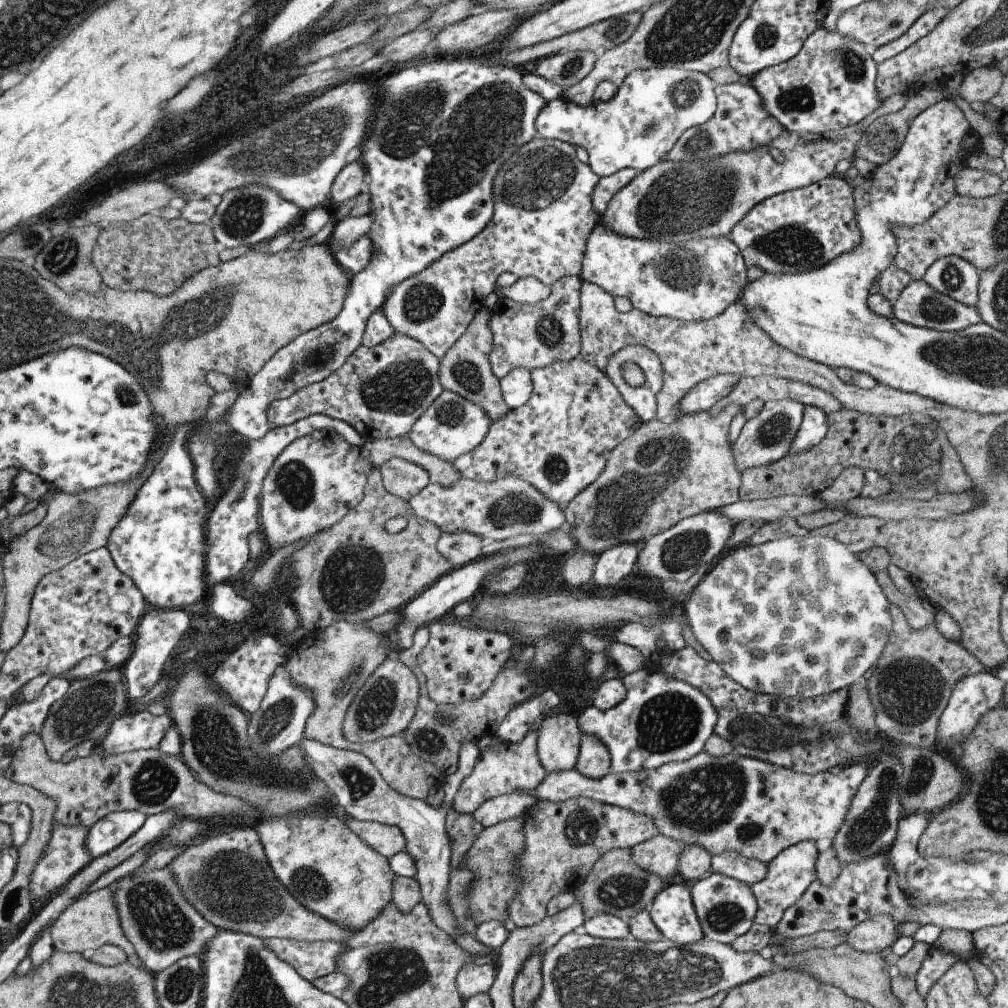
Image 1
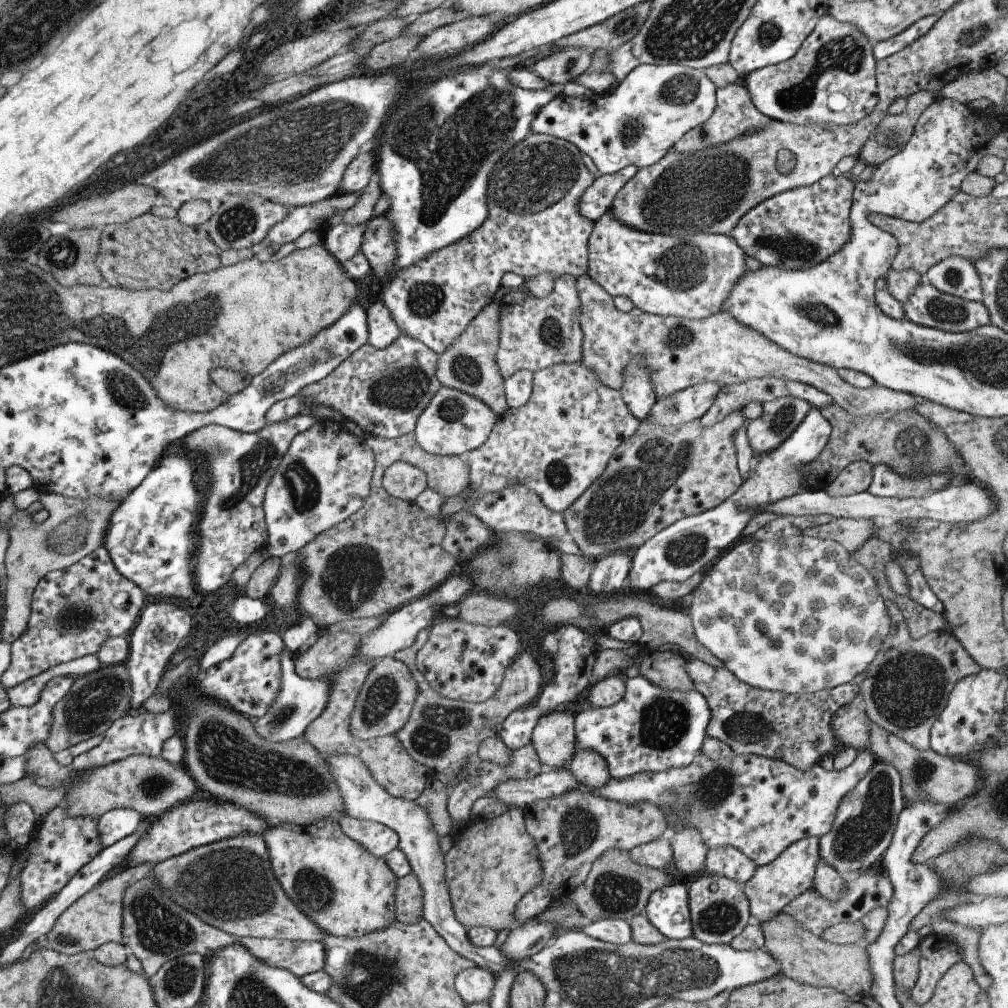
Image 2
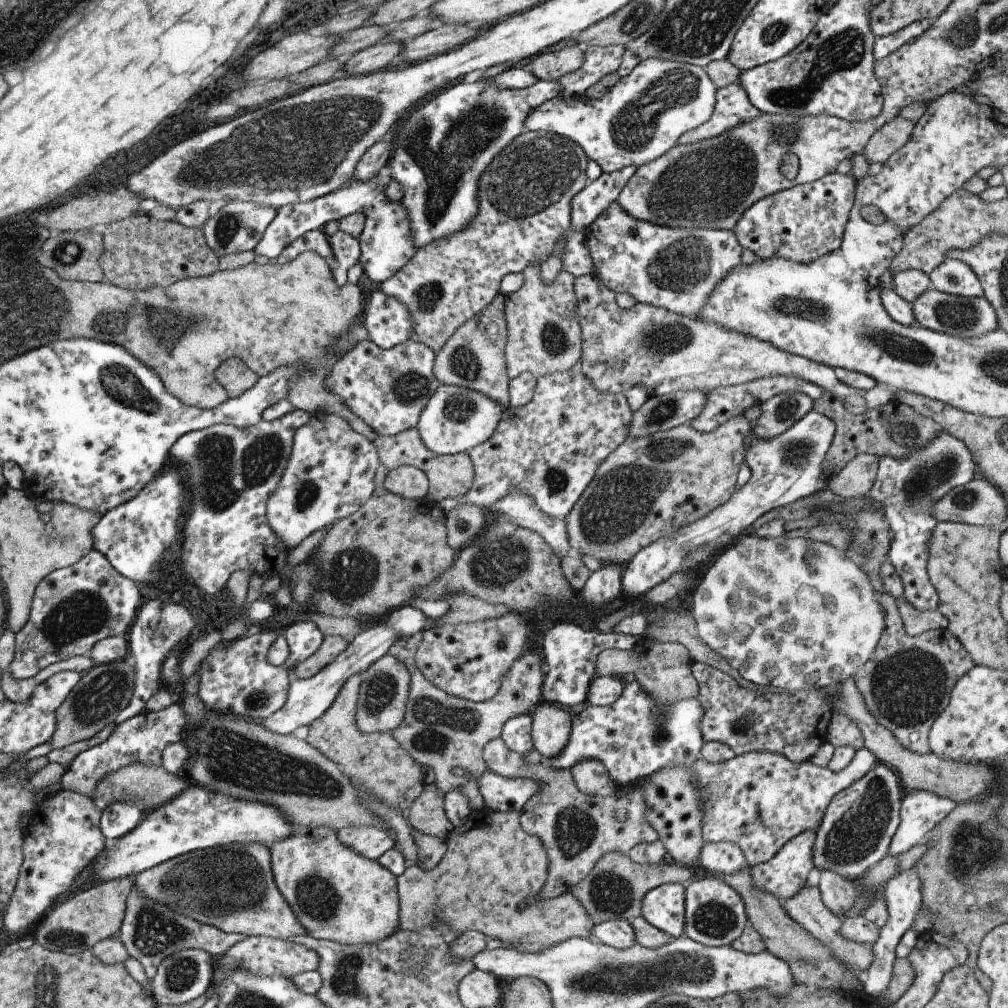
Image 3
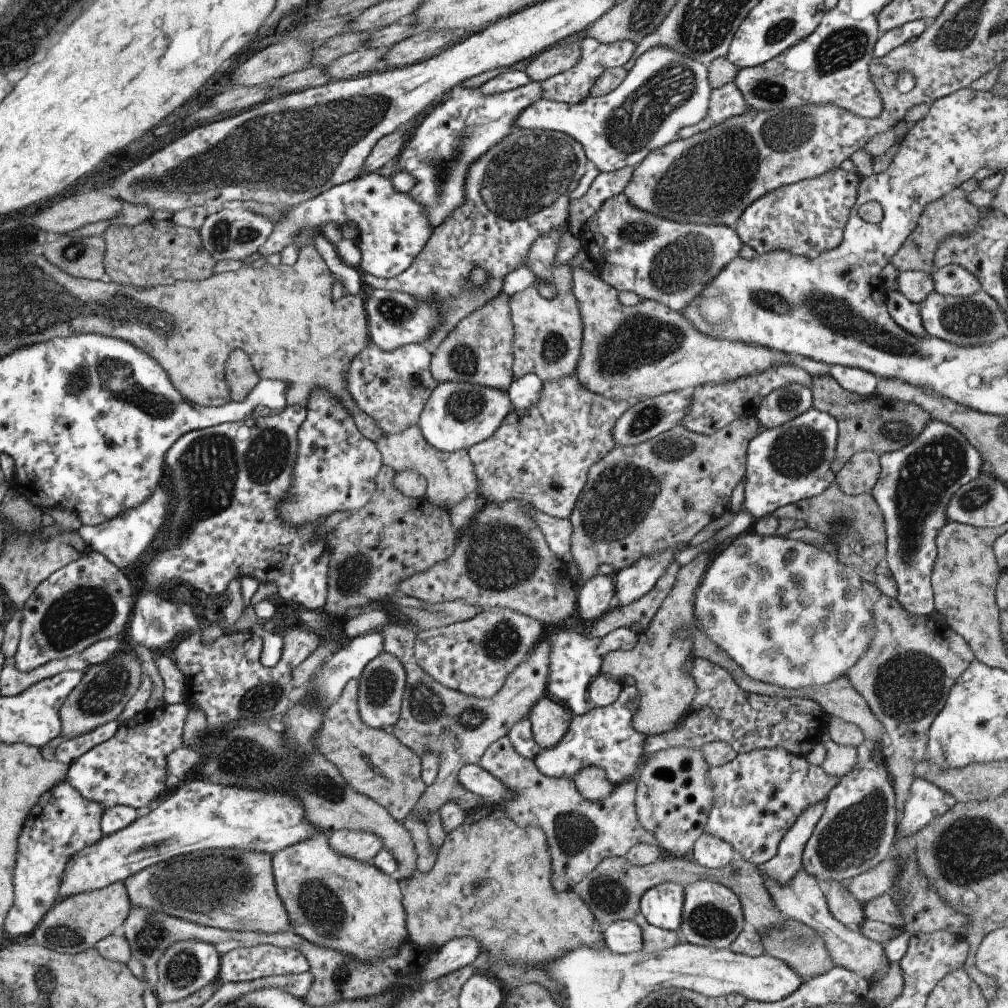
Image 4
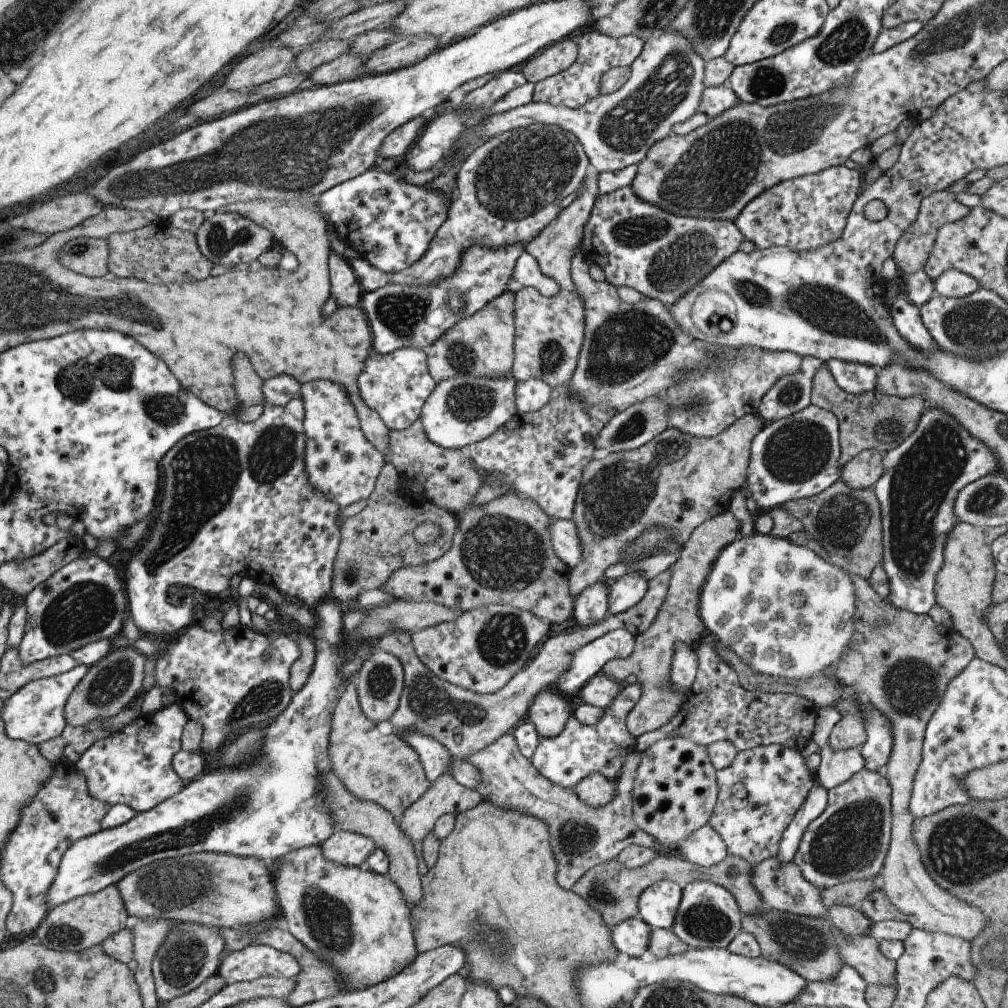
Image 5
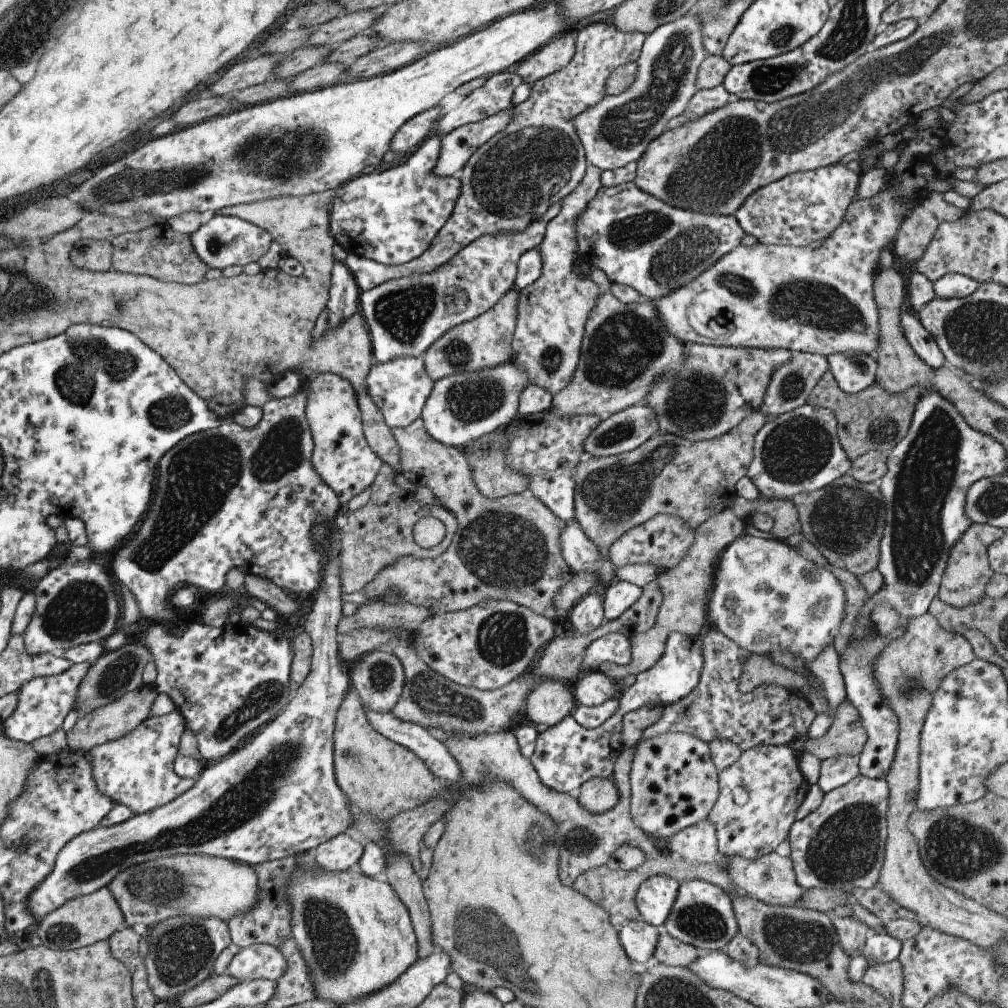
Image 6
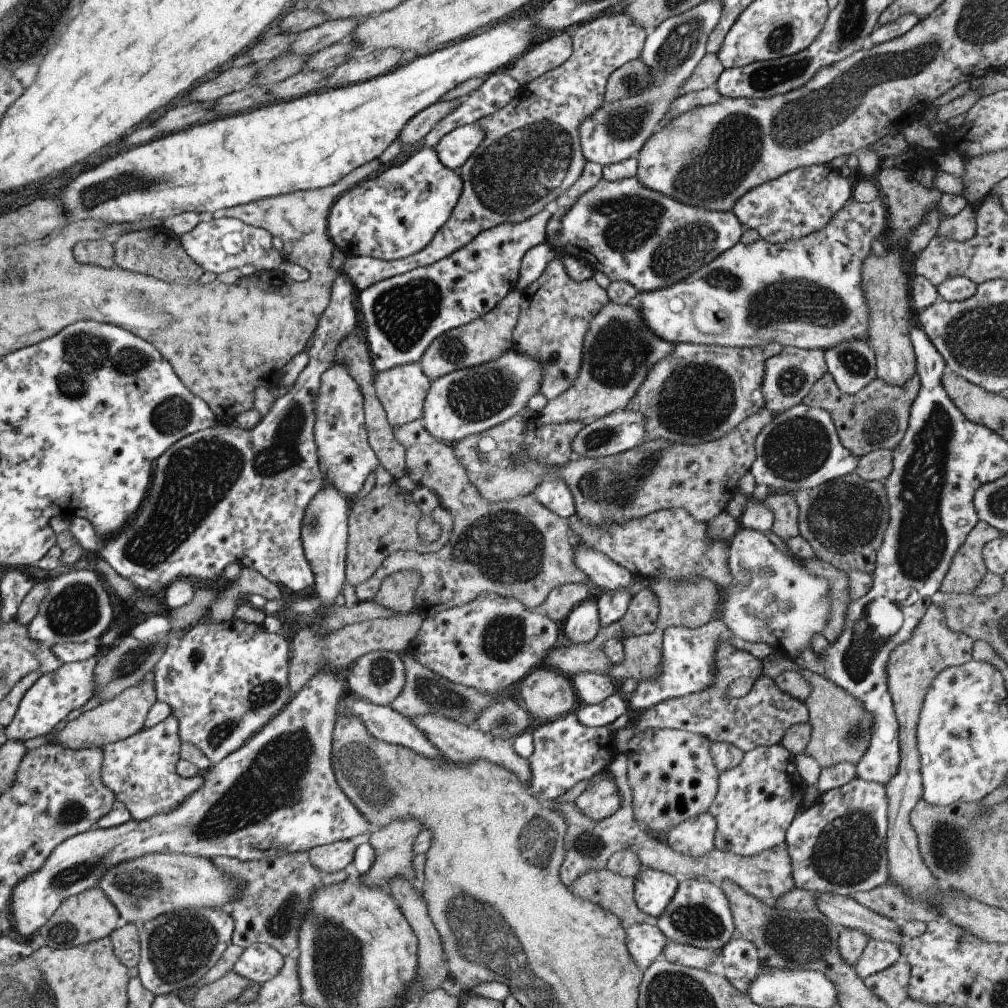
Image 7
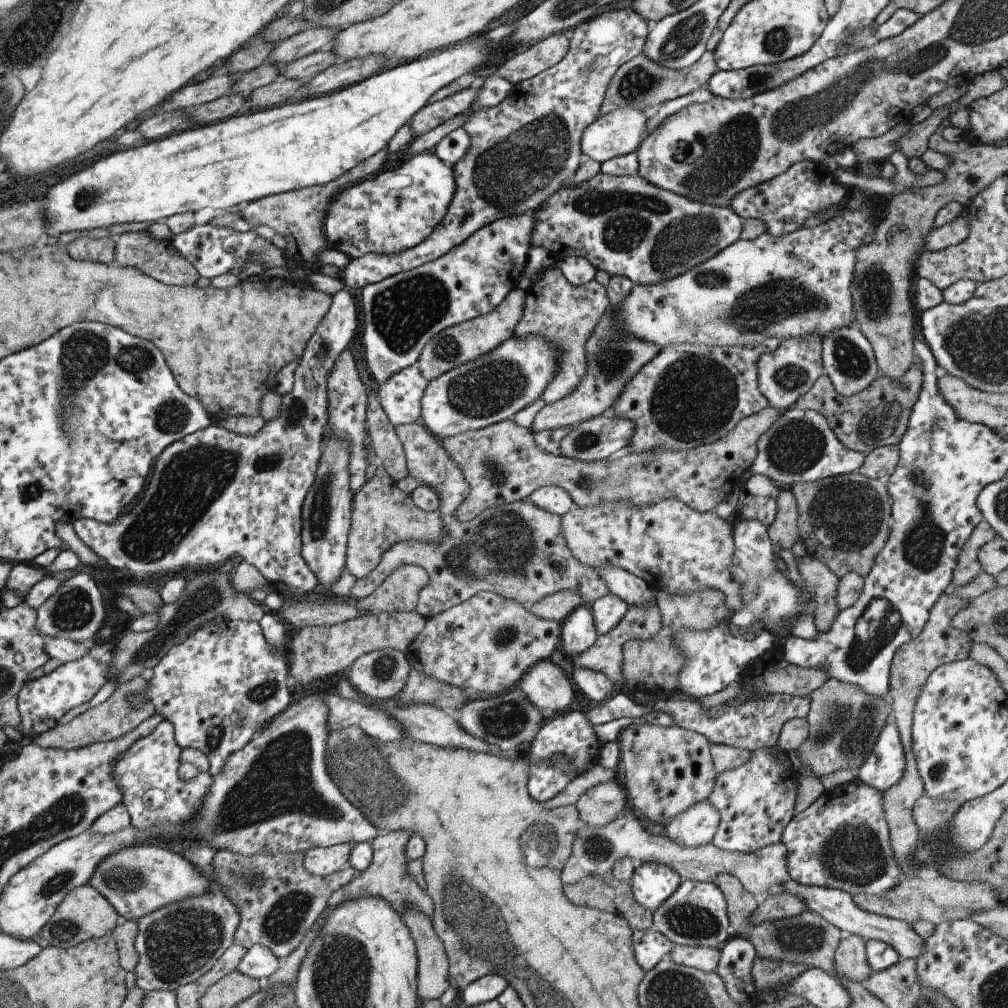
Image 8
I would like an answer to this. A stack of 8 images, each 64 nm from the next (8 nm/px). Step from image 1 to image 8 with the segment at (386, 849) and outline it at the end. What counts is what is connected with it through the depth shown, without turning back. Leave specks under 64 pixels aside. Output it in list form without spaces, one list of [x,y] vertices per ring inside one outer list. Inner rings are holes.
[[[349,844],[310,849],[304,856],[304,868],[314,876],[328,876],[348,866],[351,849]]]

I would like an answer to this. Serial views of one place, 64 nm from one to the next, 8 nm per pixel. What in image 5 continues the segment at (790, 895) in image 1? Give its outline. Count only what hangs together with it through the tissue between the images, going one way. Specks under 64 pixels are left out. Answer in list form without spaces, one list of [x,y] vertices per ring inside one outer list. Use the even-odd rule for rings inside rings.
[[[815,784],[812,790],[810,790],[806,801],[793,816],[793,820],[784,830],[781,842],[779,843],[777,860],[780,865],[788,865],[794,861],[808,826],[816,818],[820,817],[822,812],[826,811],[828,805],[827,792],[828,790],[824,789],[821,785]]]

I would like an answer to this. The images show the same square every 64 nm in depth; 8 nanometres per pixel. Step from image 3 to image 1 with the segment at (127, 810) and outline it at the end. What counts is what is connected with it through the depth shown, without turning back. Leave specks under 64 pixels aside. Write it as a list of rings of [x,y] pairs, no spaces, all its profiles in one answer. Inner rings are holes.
[[[118,811],[106,814],[100,818],[86,836],[86,848],[90,858],[100,858],[106,852],[114,850],[120,843],[130,838],[141,826],[144,826],[146,816],[140,811]]]

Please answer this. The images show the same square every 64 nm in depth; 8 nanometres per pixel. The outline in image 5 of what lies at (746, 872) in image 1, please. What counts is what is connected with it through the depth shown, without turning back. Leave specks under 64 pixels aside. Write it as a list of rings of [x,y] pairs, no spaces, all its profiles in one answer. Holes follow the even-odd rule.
[[[709,824],[691,833],[691,836],[682,842],[676,853],[701,867],[714,866],[729,855],[726,844]]]

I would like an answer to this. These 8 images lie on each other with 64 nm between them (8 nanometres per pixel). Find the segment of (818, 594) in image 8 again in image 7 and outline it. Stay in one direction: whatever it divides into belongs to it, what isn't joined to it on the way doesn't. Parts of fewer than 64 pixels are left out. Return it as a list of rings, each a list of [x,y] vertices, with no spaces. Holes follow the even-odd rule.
[[[810,558],[802,561],[804,568],[818,576],[828,580],[830,584],[830,594],[832,594],[832,614],[830,614],[830,622],[826,626],[826,630],[822,634],[828,642],[836,642],[836,638],[842,634],[844,626],[846,626],[846,612],[848,612],[848,604],[853,600],[848,600],[848,576],[841,570],[836,570],[830,563]]]

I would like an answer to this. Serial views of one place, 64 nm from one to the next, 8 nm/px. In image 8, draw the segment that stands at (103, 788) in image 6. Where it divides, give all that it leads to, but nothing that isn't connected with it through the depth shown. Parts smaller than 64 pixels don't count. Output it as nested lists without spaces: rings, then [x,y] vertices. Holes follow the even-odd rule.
[[[162,720],[148,736],[138,738],[114,764],[112,764],[112,772],[114,772],[114,782],[118,782],[120,790],[122,790],[122,803],[128,809],[131,816],[131,824],[138,830],[150,830],[152,834],[160,834],[160,836],[172,836],[174,840],[170,840],[168,850],[176,852],[180,856],[184,856],[186,860],[190,860],[204,876],[206,880],[212,882],[212,890],[204,892],[200,896],[192,896],[180,902],[172,902],[166,904],[146,916],[142,916],[138,921],[138,934],[134,940],[134,948],[138,952],[138,964],[134,968],[136,974],[136,984],[147,992],[150,990],[170,990],[175,991],[179,986],[188,984],[198,980],[203,974],[206,974],[218,959],[230,948],[234,943],[234,933],[240,924],[240,912],[238,906],[234,906],[232,900],[228,900],[228,888],[220,883],[214,868],[212,868],[212,858],[218,852],[216,848],[212,848],[210,844],[206,844],[204,840],[194,840],[196,844],[190,846],[190,840],[186,836],[180,834],[182,824],[186,820],[192,818],[192,814],[196,814],[196,810],[202,806],[202,798],[206,796],[206,792],[212,786],[212,775],[208,773],[200,773],[192,780],[182,780],[179,775],[179,764],[181,760],[181,748],[176,744],[176,735],[172,722]]]

